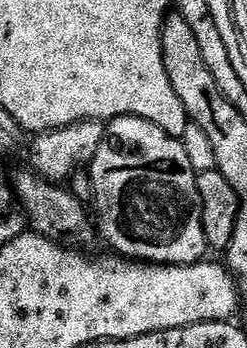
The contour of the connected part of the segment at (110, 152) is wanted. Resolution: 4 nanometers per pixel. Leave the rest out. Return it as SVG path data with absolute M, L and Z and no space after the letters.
M122 115L119 119L109 120L106 139L94 154L93 161L88 164L88 178L97 230L101 238L103 235L118 250L115 252L119 256L171 267L191 267L207 258L198 176L192 161L188 161L188 153L181 138L164 133L164 129L152 125L152 121L135 115Z

